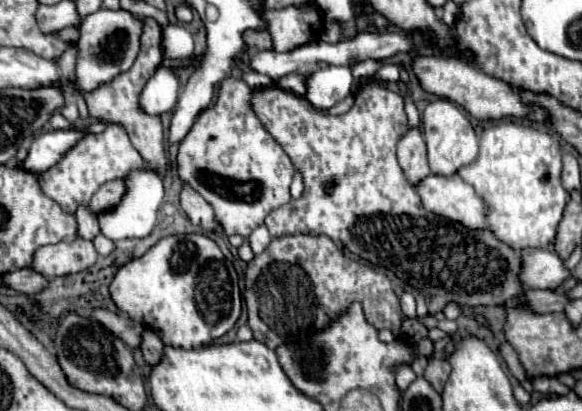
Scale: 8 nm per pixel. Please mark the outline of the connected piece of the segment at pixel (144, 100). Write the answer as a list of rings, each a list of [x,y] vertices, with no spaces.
[[[157,68],[157,72],[147,80],[139,94],[139,108],[149,116],[159,116],[169,112],[179,96],[179,84],[169,68]]]

